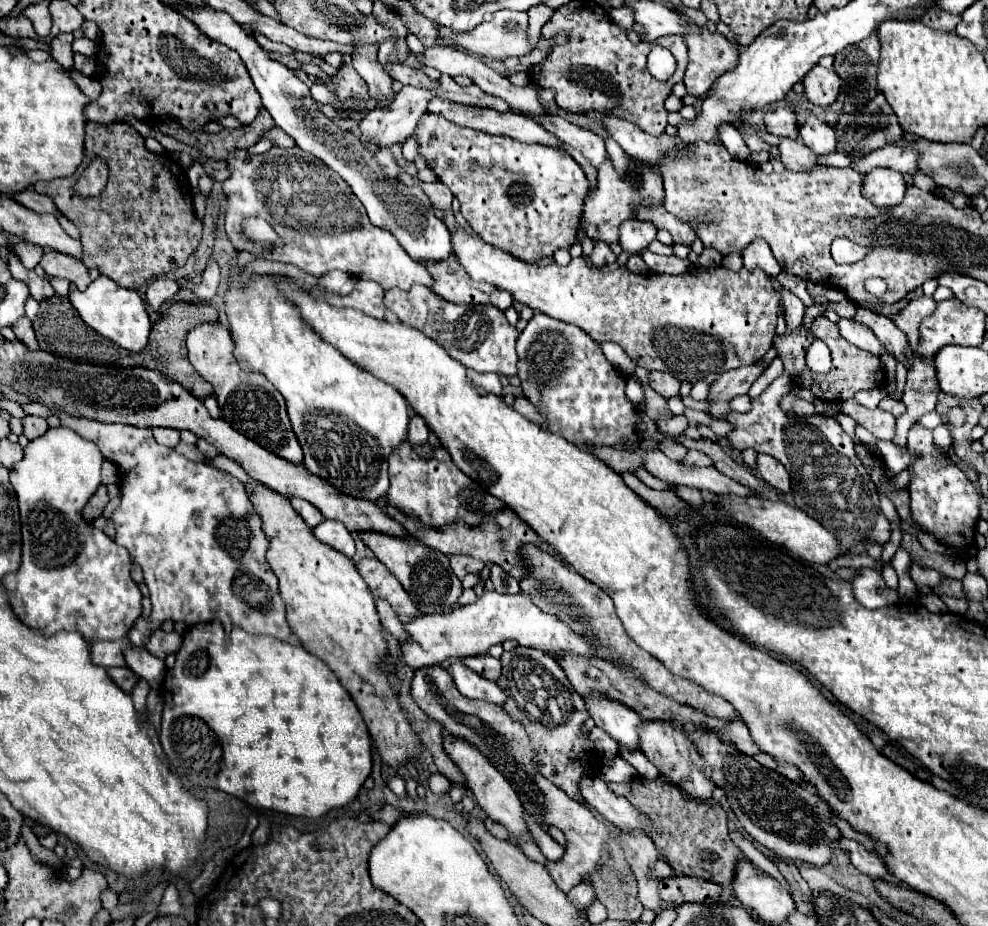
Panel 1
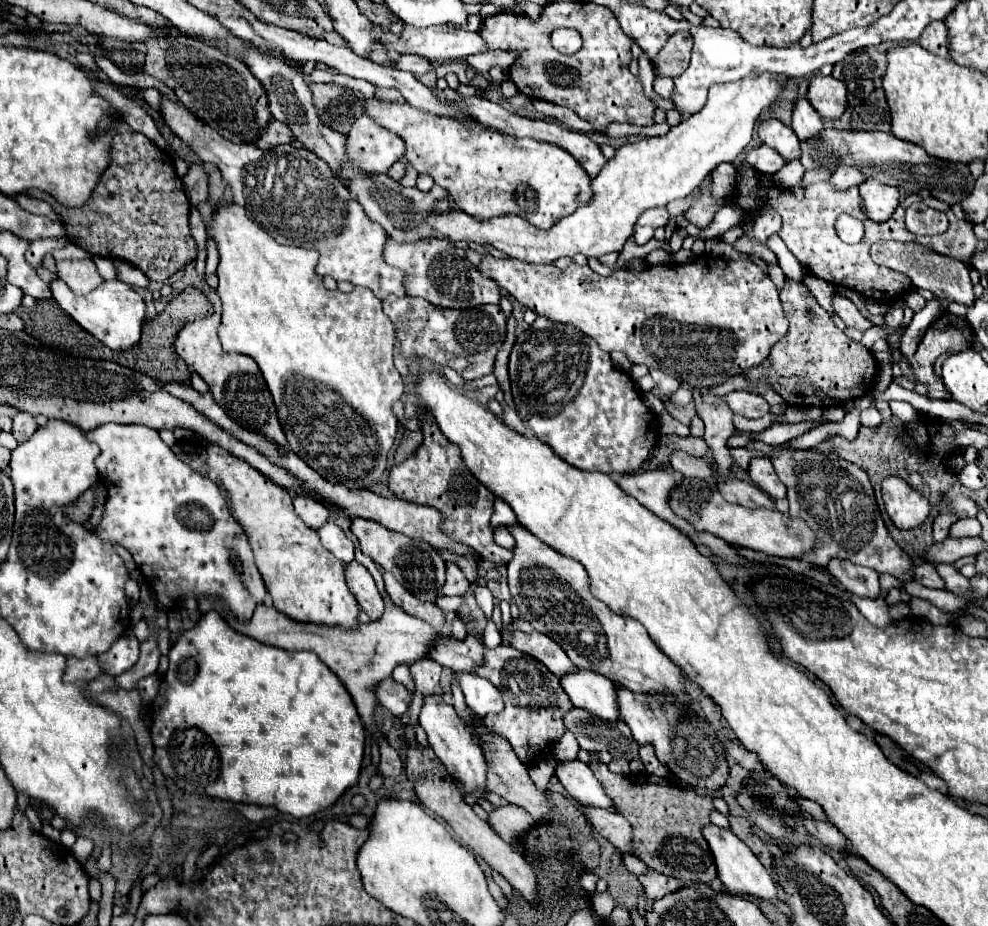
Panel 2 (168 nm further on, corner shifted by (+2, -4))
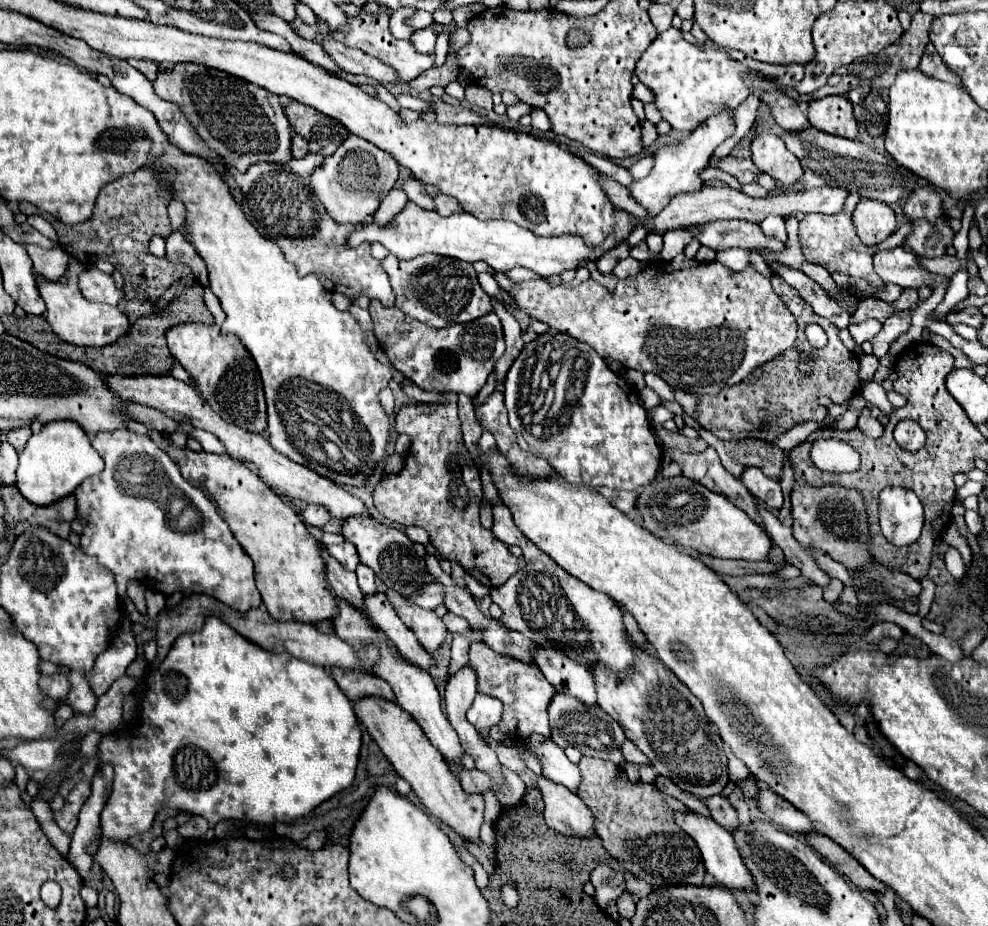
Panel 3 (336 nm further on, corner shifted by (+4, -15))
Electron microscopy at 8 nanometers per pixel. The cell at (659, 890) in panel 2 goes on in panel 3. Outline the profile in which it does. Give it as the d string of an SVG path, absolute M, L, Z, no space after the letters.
M624 873L624 881L626 881L626 891L632 893L632 895L638 895L638 897L644 897L644 895L650 895L652 887L640 879L636 879L632 873Z

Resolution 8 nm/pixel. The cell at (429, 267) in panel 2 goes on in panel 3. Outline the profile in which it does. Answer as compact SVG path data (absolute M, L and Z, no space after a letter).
M388 255L382 261L382 267L386 269L396 293L396 307L432 329L468 323L492 311L488 293L480 287L474 267L466 261L442 255L420 255L412 261L402 261Z

